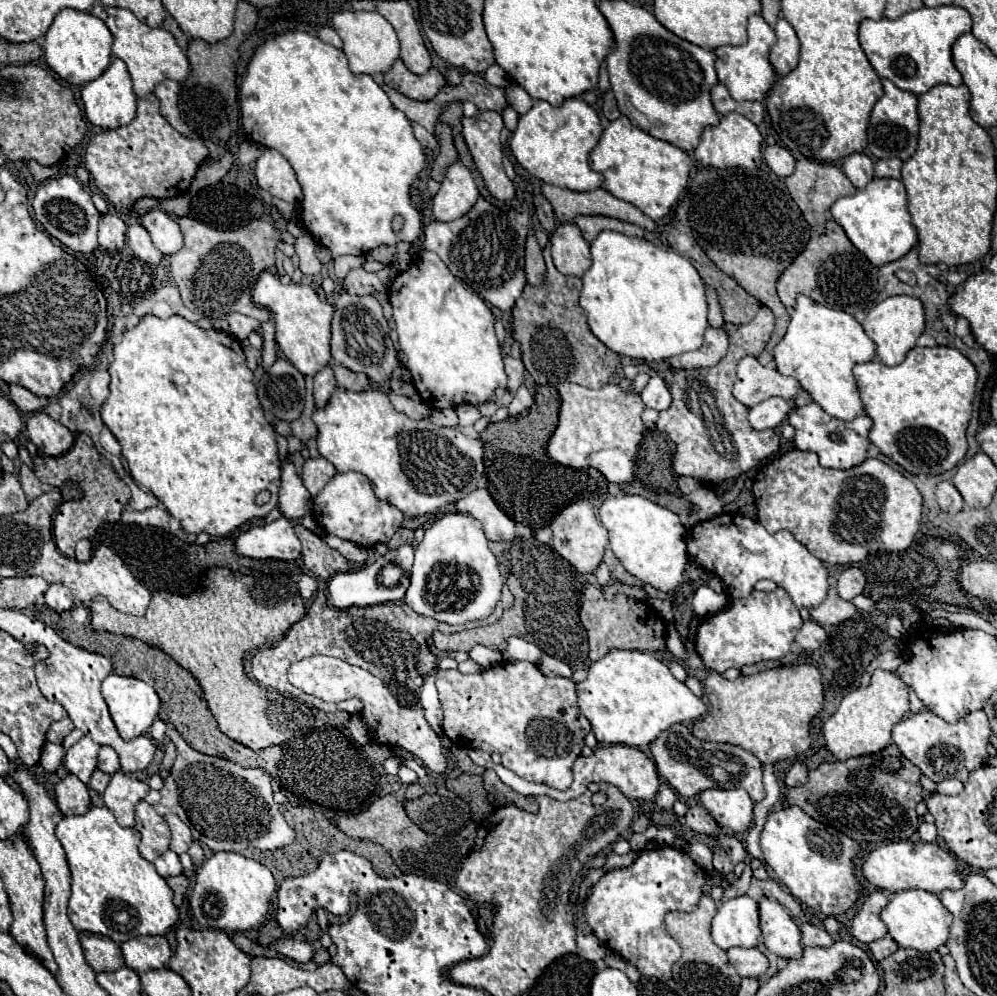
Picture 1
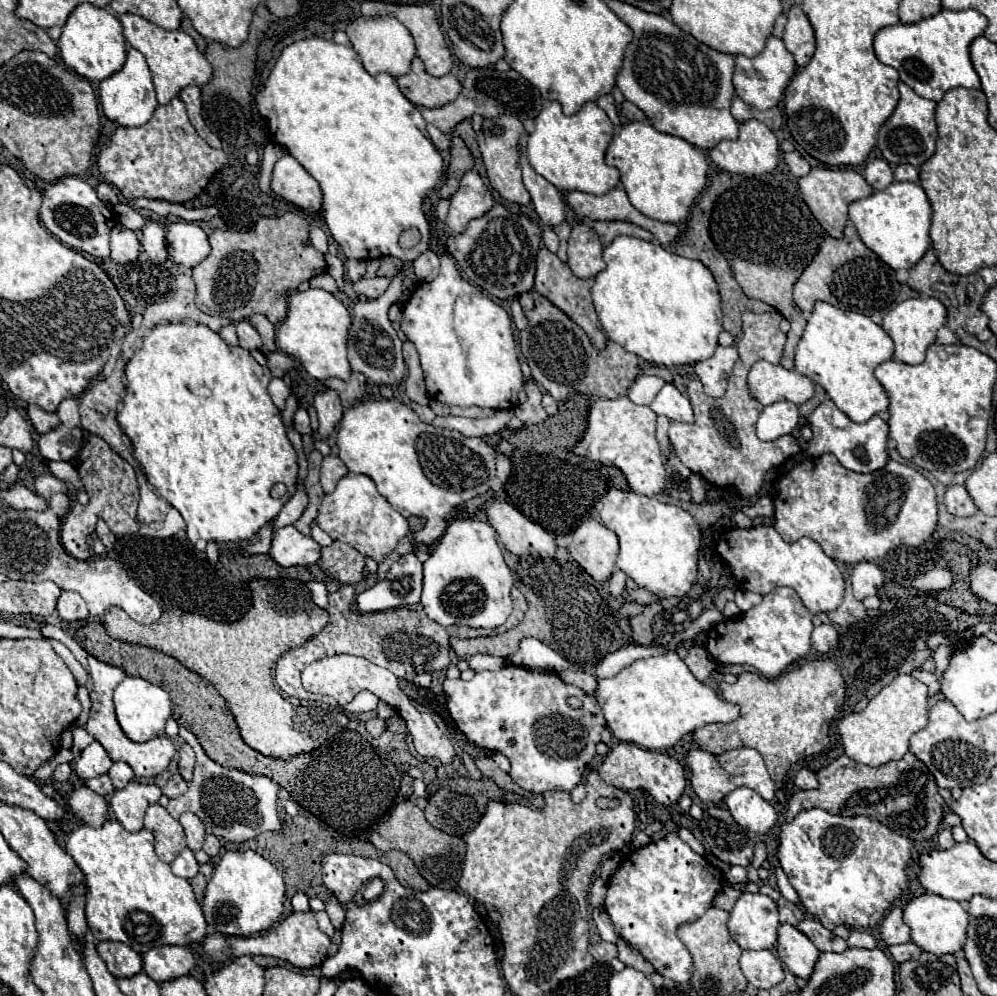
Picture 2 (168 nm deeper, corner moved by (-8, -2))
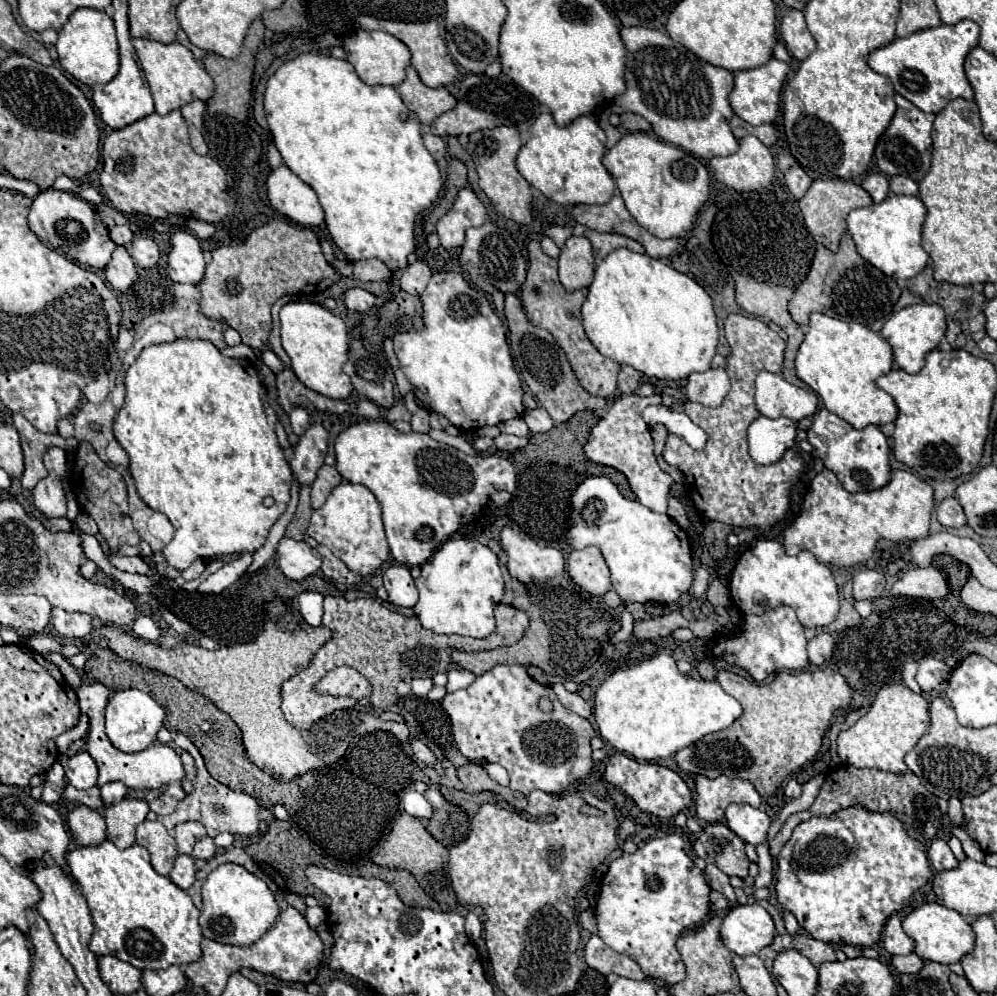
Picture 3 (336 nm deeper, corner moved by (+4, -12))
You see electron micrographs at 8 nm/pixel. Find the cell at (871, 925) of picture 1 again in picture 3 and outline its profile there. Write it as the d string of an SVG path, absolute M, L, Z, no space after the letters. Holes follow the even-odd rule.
M897 915L889 917L883 929L883 949L891 955L909 955L913 951L913 941L903 933L901 919Z

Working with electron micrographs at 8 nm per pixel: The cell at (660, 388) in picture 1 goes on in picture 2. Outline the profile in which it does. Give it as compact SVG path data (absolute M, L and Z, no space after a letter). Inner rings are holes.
M667 383L663 389L657 393L657 397L651 403L651 409L657 415L665 415L671 421L683 421L683 423L693 423L693 409L687 397L683 397L675 385Z

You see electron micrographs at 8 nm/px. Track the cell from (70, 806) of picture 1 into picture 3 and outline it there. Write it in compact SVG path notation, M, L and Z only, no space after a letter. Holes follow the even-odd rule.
M77 805L67 815L67 827L79 845L99 845L107 839L103 815L85 805Z

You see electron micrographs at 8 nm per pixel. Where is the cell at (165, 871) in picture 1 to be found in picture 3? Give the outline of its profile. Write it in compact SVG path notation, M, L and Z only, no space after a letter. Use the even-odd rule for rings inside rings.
M179 855L175 859L175 865L169 873L169 879L181 887L181 889L189 889L191 883L195 881L195 867L193 867L193 859L187 855Z

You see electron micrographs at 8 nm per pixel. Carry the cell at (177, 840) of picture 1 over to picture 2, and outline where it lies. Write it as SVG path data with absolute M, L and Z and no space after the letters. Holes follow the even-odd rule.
M183 813L179 821L187 835L187 847L193 851L201 849L201 845L205 841L205 825L201 823L201 819L195 813Z

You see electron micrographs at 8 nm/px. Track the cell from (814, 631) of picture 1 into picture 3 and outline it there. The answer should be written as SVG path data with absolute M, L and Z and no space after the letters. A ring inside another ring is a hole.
M819 633L807 643L807 655L813 665L821 665L833 655L833 637L829 633Z

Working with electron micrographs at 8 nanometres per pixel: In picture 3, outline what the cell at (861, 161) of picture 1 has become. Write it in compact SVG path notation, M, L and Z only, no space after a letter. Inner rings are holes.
M871 173L871 175L867 175L867 177L863 179L861 187L863 187L865 191L869 191L869 195L871 195L871 199L873 199L875 203L883 201L883 199L889 195L889 179L887 179L887 175L883 175L883 173Z

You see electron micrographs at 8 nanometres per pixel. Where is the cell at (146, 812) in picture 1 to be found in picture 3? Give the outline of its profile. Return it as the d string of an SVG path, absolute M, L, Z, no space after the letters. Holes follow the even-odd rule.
M159 821L137 825L137 843L151 853L151 865L159 875L169 875L177 857L177 843Z

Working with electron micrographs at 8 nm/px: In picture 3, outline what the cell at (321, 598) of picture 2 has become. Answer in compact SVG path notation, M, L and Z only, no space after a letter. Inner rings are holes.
M305 591L299 595L299 611L303 615L303 619L317 627L321 625L321 617L323 617L323 595L315 593L315 591Z

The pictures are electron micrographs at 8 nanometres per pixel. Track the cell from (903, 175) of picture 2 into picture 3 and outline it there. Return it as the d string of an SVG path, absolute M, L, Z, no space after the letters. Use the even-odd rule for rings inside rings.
M889 177L889 185L891 185L891 193L903 193L903 195L917 195L917 183L909 177Z

